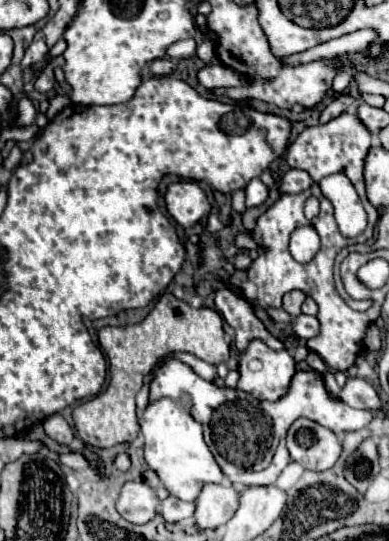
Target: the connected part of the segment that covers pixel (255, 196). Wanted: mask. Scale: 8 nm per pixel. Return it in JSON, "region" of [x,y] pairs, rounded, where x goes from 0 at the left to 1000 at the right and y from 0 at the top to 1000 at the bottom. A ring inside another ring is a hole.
{"region":[[[653,329],[643,333],[643,340],[632,344],[632,377],[638,381],[668,381],[684,373],[689,366],[689,344],[668,333],[668,329]]]}

